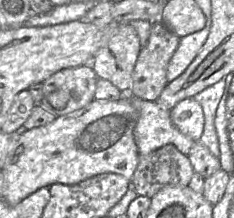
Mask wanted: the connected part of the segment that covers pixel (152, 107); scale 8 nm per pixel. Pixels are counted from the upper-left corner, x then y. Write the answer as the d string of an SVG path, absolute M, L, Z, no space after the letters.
M130 92L123 93L138 113L134 138L140 156L173 144L181 153L188 155L194 141L182 134L173 124L170 110L161 107L157 102L143 100Z

